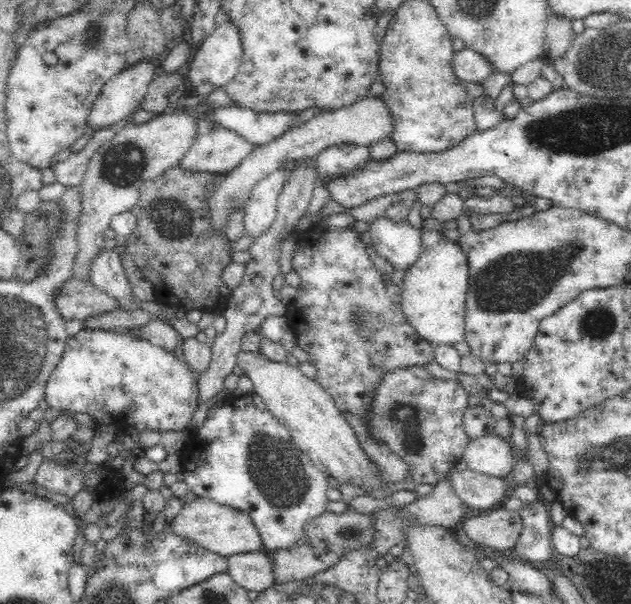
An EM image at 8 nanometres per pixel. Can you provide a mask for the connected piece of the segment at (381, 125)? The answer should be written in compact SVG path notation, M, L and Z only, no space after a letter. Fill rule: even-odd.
M375 96L363 98L351 106L337 110L323 111L314 118L287 130L281 137L271 143L255 148L233 170L223 173L223 178L215 180L211 188L205 190L206 204L210 213L209 227L213 233L225 233L228 221L233 212L244 212L247 202L251 200L254 186L266 176L276 174L277 169L287 161L297 161L299 158L315 158L316 154L331 147L333 144L351 143L357 147L369 147L392 134L392 117L384 101Z

